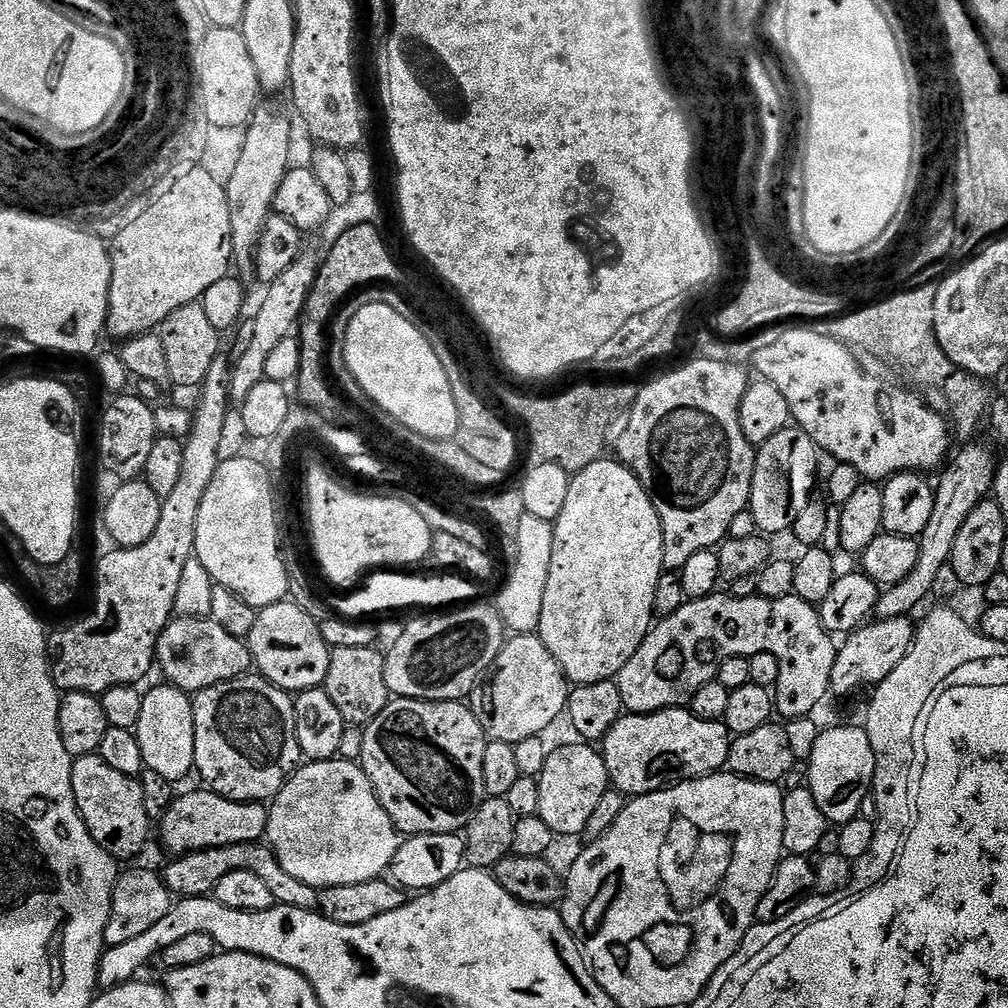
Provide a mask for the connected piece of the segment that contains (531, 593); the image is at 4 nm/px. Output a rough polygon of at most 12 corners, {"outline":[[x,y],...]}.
{"outline":[[525,512],[494,607],[512,634],[540,627],[554,524]]}

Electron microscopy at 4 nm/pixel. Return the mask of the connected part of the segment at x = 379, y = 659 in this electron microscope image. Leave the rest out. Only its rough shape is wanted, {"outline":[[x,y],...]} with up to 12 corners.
{"outline":[[331,649],[323,689],[345,725],[386,710],[385,653]]}

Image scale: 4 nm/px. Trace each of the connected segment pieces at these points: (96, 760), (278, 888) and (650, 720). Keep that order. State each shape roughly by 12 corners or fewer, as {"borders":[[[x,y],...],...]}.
{"borders":[[[72,761],[74,802],[117,862],[148,840],[139,779]],[[264,842],[185,852],[162,875],[181,897],[250,870],[277,904],[316,908],[317,889]],[[687,707],[621,715],[611,787],[635,798],[721,771],[733,739]]]}

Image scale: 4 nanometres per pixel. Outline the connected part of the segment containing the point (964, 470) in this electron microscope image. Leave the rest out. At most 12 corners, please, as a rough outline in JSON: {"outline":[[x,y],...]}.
{"outline":[[965,443],[939,473],[918,562],[881,591],[879,619],[913,615],[949,567],[998,456]]}

